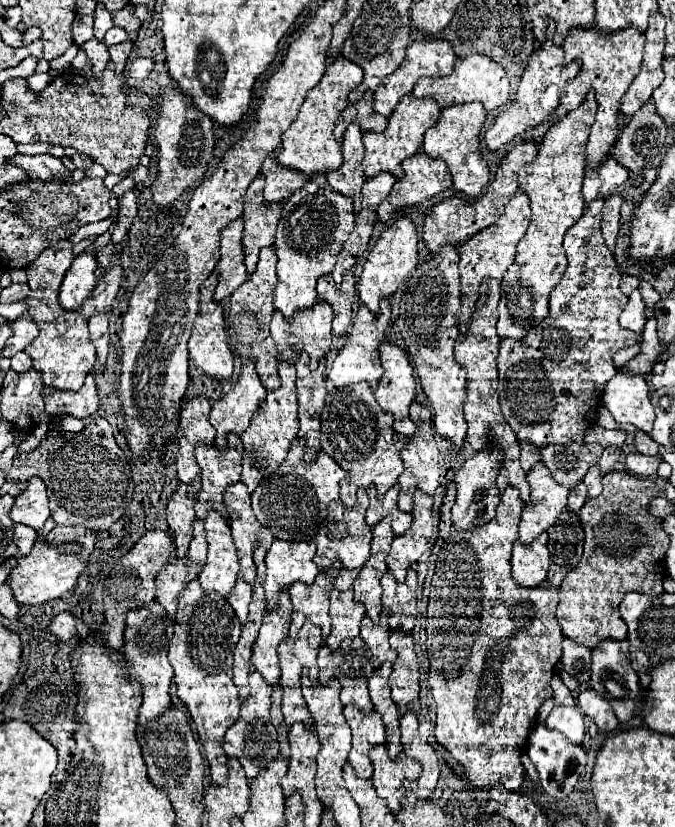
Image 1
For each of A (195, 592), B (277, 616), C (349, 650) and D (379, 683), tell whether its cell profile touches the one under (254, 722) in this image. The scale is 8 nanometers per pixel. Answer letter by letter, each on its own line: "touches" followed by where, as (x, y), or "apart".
A: touches (228, 728)
B: touches (262, 677)
C: apart
D: apart

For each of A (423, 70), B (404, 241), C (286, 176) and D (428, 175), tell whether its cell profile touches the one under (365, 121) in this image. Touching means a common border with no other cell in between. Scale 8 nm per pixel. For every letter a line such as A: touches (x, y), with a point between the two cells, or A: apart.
A: touches (376, 109)
B: apart
C: apart
D: apart

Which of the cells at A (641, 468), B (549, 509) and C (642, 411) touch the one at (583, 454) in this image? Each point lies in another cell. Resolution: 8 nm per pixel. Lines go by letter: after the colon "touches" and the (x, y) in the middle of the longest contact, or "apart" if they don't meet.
A: apart
B: touches (552, 476)
C: apart

